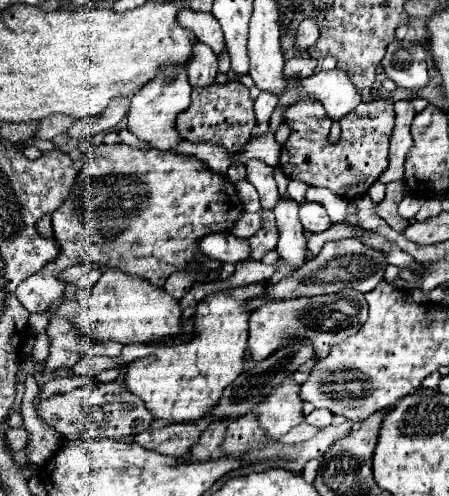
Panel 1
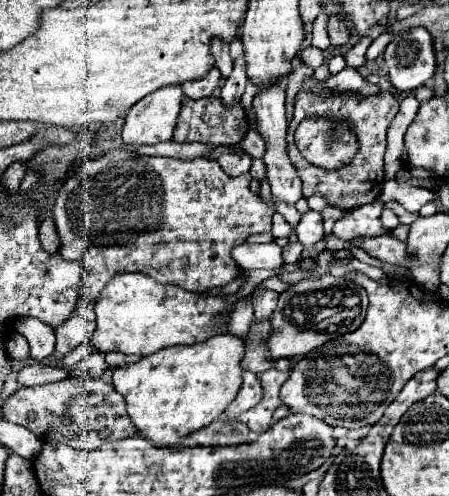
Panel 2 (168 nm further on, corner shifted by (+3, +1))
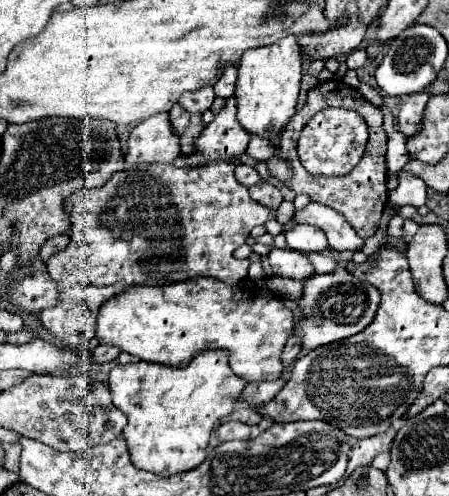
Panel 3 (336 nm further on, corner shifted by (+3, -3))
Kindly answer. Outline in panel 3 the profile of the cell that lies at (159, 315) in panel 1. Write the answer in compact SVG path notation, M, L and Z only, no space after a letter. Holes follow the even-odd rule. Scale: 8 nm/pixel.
M209 277L161 287L131 287L105 303L97 319L101 343L117 345L147 363L187 367L201 351L227 349L231 371L245 381L279 379L283 371L281 353L291 335L293 313L275 293L227 285Z

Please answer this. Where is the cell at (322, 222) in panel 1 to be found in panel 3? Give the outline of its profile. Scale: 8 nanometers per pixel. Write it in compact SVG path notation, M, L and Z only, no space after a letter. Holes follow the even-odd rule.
M295 225L285 233L287 245L295 251L311 253L311 251L323 251L327 249L327 239L325 233L313 225Z

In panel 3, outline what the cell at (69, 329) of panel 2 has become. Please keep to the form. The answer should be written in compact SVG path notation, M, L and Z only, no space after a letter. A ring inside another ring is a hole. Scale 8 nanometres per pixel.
M205 163L201 167L195 167L193 171L185 169L185 167L175 167L175 165L147 165L147 167L137 167L137 169L129 169L129 171L121 171L117 175L113 175L113 179L109 179L109 183L105 183L103 187L97 187L97 189L81 189L73 195L69 195L65 201L63 201L63 207L65 207L65 213L69 215L71 219L71 243L67 245L65 251L59 251L57 255L53 255L49 259L49 275L53 277L53 281L57 281L57 287L59 287L59 303L53 307L53 335L55 339L63 345L63 347L79 347L83 343L87 343L89 339L95 337L97 333L97 313L99 313L99 307L109 301L111 297L119 295L119 293L125 293L127 287L133 287L133 285L167 285L167 283L179 283L179 281L187 281L191 277L215 277L215 279L221 279L223 283L229 283L229 285L237 285L241 283L243 279L247 279L247 271L249 271L249 259L235 259L233 253L237 247L241 247L251 229L255 225L265 225L265 221L269 221L273 217L273 211L257 201L253 201L247 193L247 187L239 185L235 181L235 175L233 175L233 169L235 165L233 163Z

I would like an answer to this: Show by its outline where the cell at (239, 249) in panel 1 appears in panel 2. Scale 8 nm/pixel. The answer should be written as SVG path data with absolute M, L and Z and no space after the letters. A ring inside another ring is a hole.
M241 243L235 245L231 251L231 257L243 271L253 271L253 269L279 269L283 267L281 259L281 247L275 243L263 243L263 245L251 245L251 243Z

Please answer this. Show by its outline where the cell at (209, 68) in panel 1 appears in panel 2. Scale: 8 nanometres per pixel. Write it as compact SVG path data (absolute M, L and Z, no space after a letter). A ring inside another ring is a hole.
M213 67L213 69L207 71L205 77L195 79L195 81L185 81L185 83L181 85L181 89L183 89L183 93L185 93L187 97L191 97L191 99L211 97L213 91L215 91L215 87L217 87L219 77L221 77L221 73L217 71L217 67Z

